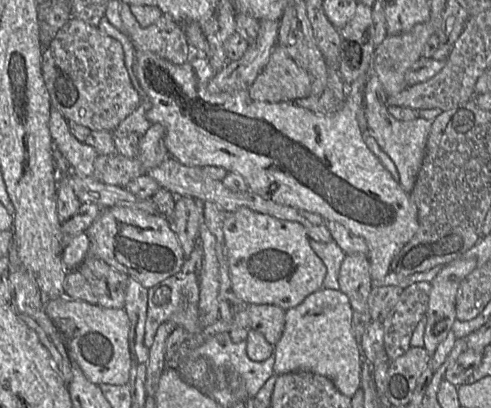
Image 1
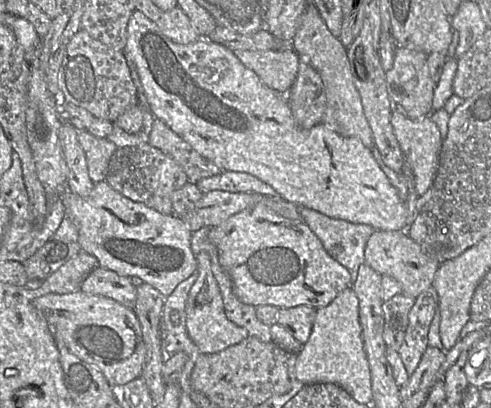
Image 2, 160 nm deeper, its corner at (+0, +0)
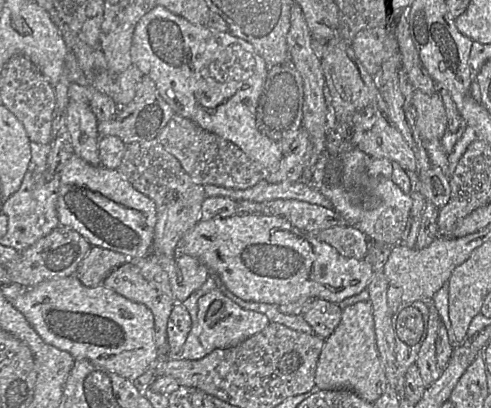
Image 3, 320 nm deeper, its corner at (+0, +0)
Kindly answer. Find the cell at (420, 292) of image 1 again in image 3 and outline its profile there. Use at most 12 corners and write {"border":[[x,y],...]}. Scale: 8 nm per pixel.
{"border":[[429,305],[428,331],[415,365],[427,386],[442,374],[437,365],[438,313]]}

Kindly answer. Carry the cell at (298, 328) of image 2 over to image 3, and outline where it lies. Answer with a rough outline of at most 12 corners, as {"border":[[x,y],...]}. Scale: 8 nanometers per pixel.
{"border":[[311,299],[301,315],[326,339],[339,325],[339,304]]}

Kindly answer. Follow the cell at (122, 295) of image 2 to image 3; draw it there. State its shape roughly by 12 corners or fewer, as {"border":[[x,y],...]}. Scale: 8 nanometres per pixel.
{"border":[[128,262],[102,282],[147,307],[163,354],[167,323],[175,306]]}

